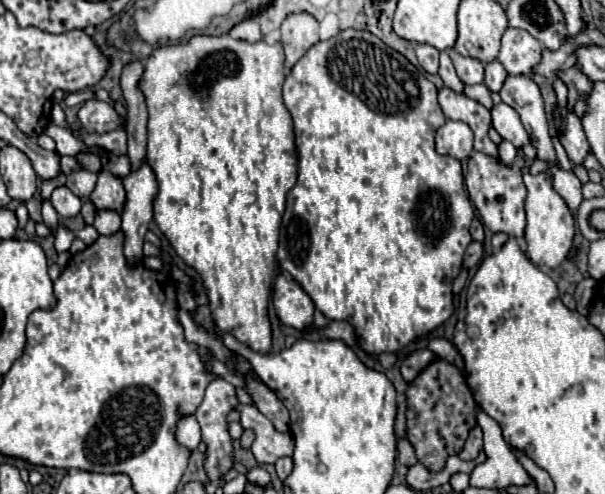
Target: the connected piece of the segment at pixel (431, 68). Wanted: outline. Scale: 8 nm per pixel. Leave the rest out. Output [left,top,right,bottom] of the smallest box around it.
[416,44,438,74]

